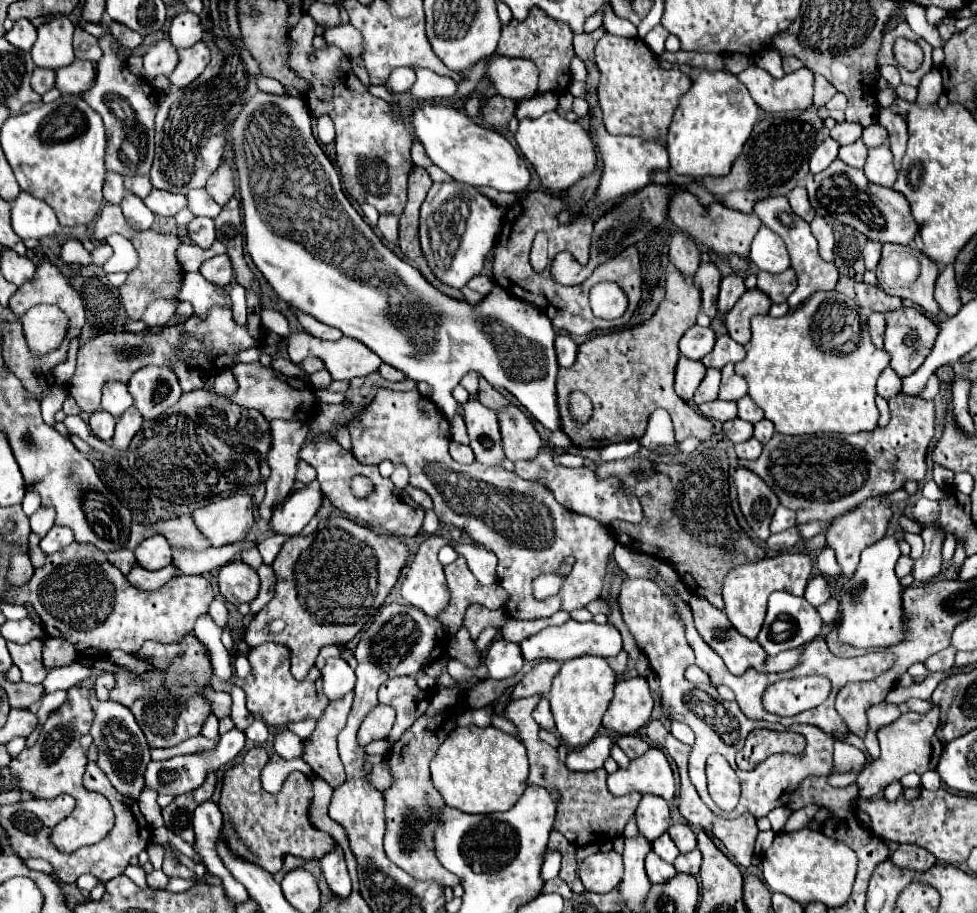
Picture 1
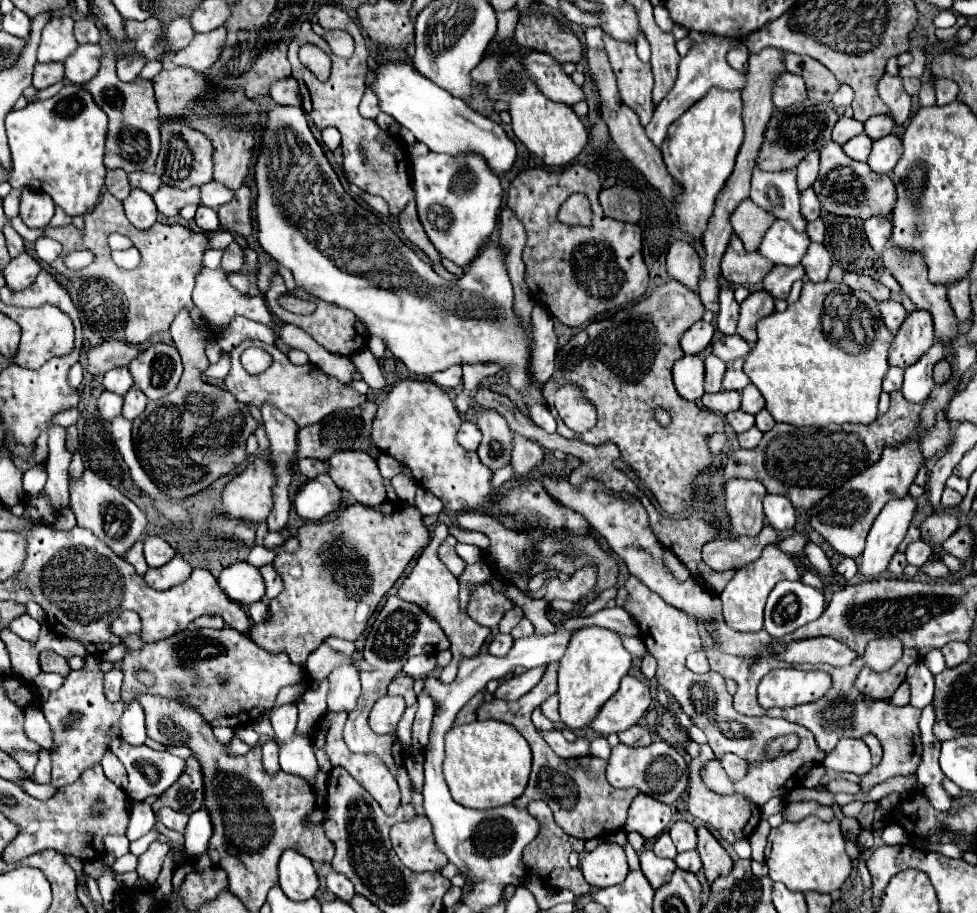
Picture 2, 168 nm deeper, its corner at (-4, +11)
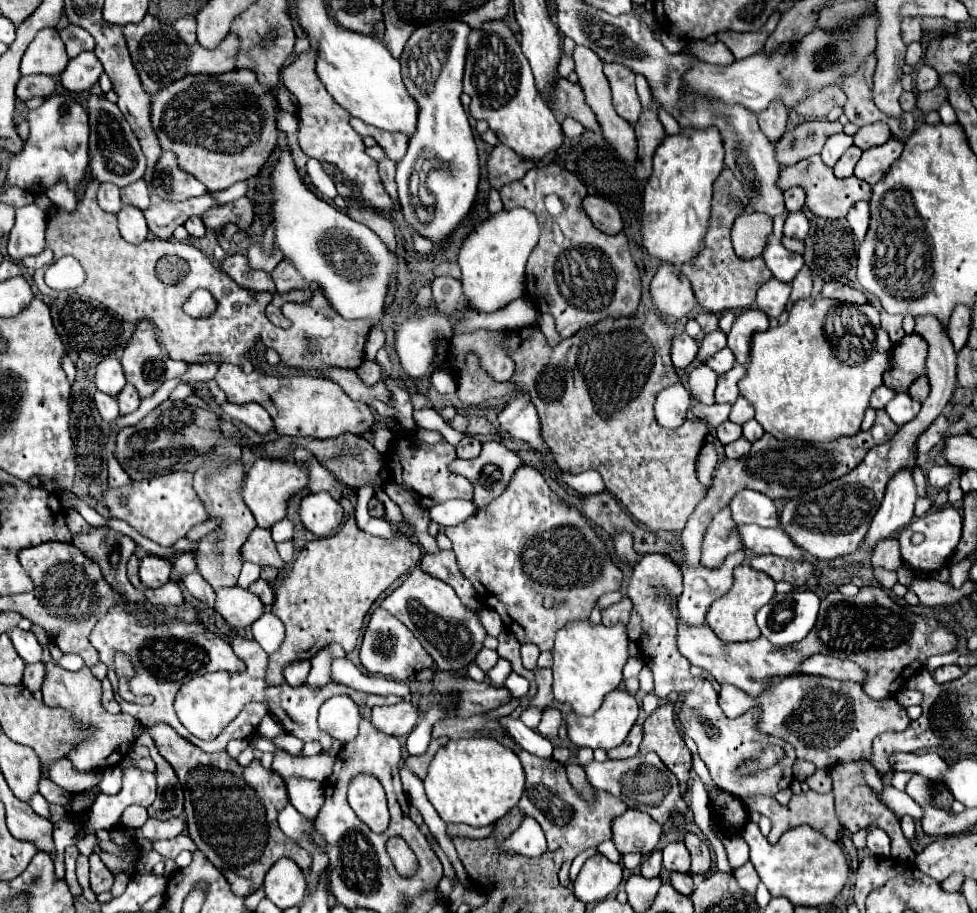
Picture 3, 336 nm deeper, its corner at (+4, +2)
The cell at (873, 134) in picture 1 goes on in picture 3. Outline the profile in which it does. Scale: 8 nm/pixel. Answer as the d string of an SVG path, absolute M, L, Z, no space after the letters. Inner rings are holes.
M872 123L872 125L860 127L860 131L854 135L854 145L860 147L862 151L866 151L870 147L884 145L890 137L892 137L892 133L886 123Z

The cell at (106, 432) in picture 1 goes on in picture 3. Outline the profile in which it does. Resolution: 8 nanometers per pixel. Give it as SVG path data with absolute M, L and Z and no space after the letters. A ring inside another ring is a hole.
M96 391L94 401L96 401L96 407L98 407L98 411L100 411L100 415L102 415L104 421L114 421L114 419L120 417L116 397L110 397L110 395L102 393L102 391Z

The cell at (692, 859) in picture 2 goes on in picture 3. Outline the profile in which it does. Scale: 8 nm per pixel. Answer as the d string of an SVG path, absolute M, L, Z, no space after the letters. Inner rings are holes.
M670 873L670 883L682 895L690 895L694 891L694 883L688 873Z

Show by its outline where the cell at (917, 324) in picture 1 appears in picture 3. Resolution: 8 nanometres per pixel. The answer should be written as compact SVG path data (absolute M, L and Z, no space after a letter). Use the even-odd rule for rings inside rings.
M906 335L892 351L892 367L884 373L884 385L896 393L906 391L914 379L926 373L928 343L918 335Z

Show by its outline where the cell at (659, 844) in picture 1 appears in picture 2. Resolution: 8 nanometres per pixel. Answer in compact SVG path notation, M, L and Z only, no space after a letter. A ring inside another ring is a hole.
M664 832L664 834L660 834L660 836L656 838L652 850L654 850L658 856L662 856L662 858L676 858L676 854L678 854L676 848L674 848L674 842L670 840L670 834L668 834L668 832Z

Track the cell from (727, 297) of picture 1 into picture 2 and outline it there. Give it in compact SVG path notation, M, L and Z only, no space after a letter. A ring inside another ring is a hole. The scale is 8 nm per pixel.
M726 284L720 290L720 312L716 316L716 326L722 334L736 334L738 308L740 308L740 304L734 298L734 288L730 288L730 284Z

